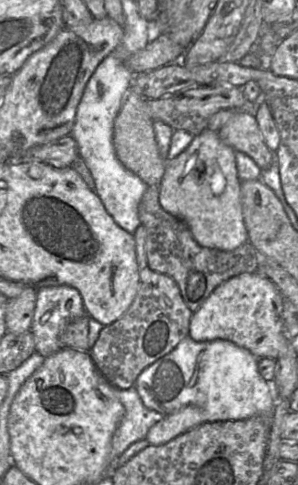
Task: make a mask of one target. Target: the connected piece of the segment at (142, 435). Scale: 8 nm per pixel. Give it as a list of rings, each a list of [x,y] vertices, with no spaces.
[[[134,386],[127,390],[116,388],[116,396],[125,408],[125,416],[112,438],[112,460],[117,460],[133,443],[146,439],[149,429],[164,417],[143,404]]]

